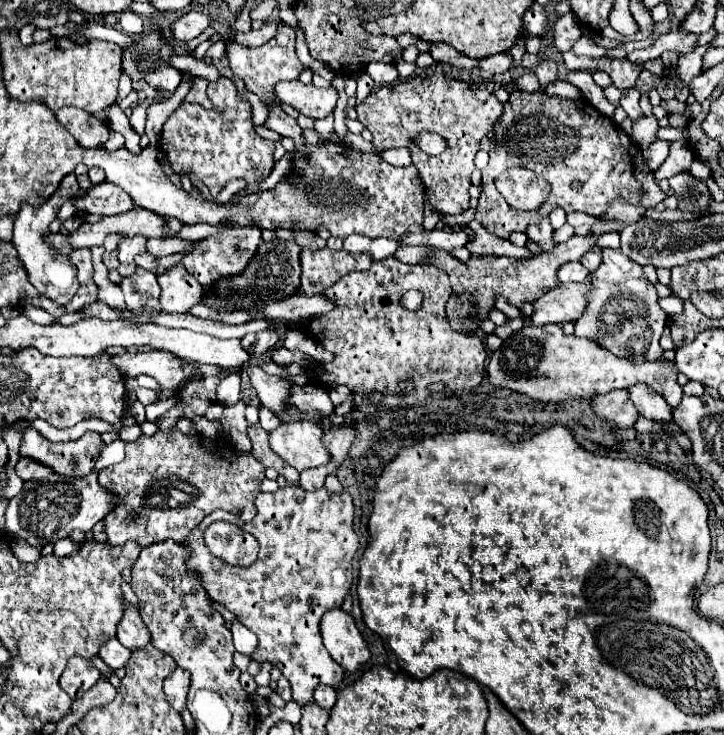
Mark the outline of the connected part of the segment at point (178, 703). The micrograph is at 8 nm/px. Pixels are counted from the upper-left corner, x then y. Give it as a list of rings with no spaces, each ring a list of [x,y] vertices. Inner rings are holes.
[[[177,667],[163,683],[167,701],[171,703],[171,707],[175,707],[177,711],[185,709],[185,697],[189,691],[189,671]]]

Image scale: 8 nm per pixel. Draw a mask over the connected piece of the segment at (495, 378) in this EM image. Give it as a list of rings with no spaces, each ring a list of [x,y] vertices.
[[[525,325],[519,335],[509,337],[505,341],[505,347],[493,351],[489,359],[489,381],[495,387],[507,387],[539,401],[589,399],[591,395],[625,389],[633,383],[647,383],[675,409],[683,399],[683,389],[677,383],[677,373],[679,371],[675,363],[667,359],[643,363],[639,367],[631,365],[629,361],[615,357],[589,339],[565,335],[561,325]]]

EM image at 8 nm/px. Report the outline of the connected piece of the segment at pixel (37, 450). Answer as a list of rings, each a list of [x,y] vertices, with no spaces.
[[[29,427],[23,433],[19,453],[39,463],[47,463],[47,467],[61,475],[87,475],[87,471],[91,471],[99,459],[101,443],[101,437],[93,431],[85,433],[77,441],[51,443],[39,431]]]

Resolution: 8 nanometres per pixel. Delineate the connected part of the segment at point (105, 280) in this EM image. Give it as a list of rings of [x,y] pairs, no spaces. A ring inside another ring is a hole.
[[[91,247],[91,253],[93,253],[93,267],[95,267],[95,283],[99,287],[99,301],[105,303],[105,305],[109,305],[111,309],[123,311],[125,309],[123,293],[121,293],[119,285],[115,285],[115,283],[109,281],[107,267],[101,263],[105,247]]]

